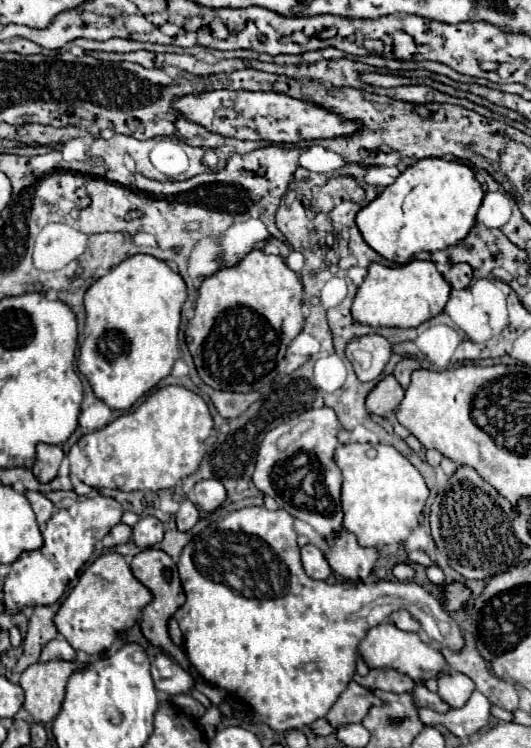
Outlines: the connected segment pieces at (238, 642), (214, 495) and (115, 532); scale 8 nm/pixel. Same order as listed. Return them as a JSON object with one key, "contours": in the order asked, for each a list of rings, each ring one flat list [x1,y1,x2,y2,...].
{"contours":[[[248,506,248,508,240,508,230,512,226,518,216,520,214,524,210,524,208,528,204,528,200,534,196,534,182,550,180,558,178,558,178,570,180,570,180,580,186,592,186,602,174,612,174,618,184,634,184,650,188,660,192,662,192,666,204,676,204,680,216,684,218,688,224,688,232,694,232,698,236,700,236,696,246,704,250,704,250,710,254,710,254,714,266,722,272,730,296,730,302,726,312,724,318,718,324,718,328,714,328,710,332,708,332,704,338,700,338,696,346,690,348,682,352,680,354,672,356,672,356,646,360,644,360,640,364,638,364,634,368,632,368,628,376,626,376,622,384,622,392,612,396,610,408,610,422,626,422,630,434,638,436,642,440,642,440,646,448,646,452,650,460,650,460,646,464,644,462,634,458,624,446,614,446,610,440,606,440,602,426,592,422,586,414,584,414,582,388,582,388,580,378,580,374,584,364,584,364,582,344,582,344,584,328,584,328,582,320,582,320,580,312,580,306,576,302,562,300,562,300,548,296,542,288,542,288,538,298,538,296,530,294,530,294,518,286,512,286,510,276,510,270,512,264,506]],[[204,480,194,486,194,502,204,512,214,512,224,500,226,500,226,488,222,486,222,482]],[[118,524,114,526,104,538,102,538,102,544,104,548,112,548,112,546,118,546,118,544,126,544,132,536,132,528,126,526,126,524]]]}

